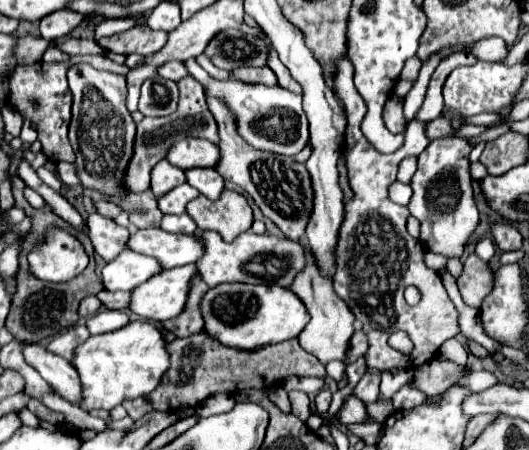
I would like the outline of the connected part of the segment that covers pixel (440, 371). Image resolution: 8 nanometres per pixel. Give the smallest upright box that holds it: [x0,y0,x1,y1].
[412,360,468,396]

